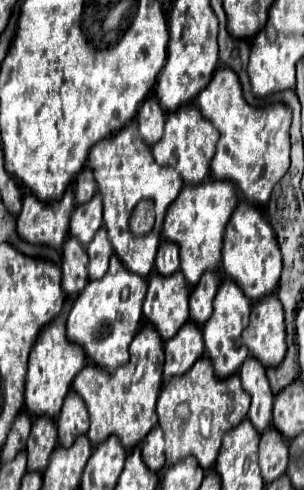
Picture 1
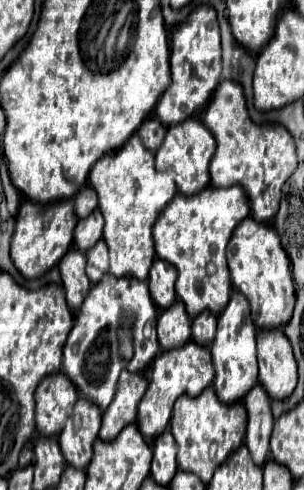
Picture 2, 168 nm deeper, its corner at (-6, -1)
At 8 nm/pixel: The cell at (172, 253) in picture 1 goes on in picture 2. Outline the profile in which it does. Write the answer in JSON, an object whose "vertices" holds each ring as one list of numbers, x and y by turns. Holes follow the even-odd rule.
{"vertices":[[162,259,154,261,148,275,148,283,150,283,150,297,160,309,168,309,176,301,174,277,176,277,176,269,168,261]]}

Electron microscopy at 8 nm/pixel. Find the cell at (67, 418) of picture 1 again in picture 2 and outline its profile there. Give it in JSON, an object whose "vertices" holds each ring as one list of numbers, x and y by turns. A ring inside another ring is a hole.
{"vertices":[[80,397,58,437,62,455,66,457,68,465,76,469,86,469,92,457,92,445,98,439,100,423,102,423,102,411,88,399]]}

